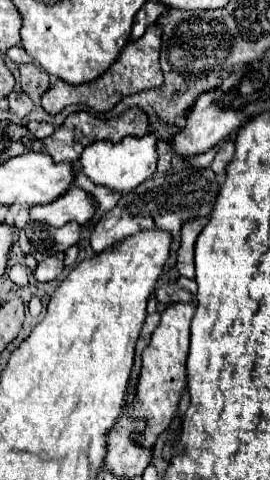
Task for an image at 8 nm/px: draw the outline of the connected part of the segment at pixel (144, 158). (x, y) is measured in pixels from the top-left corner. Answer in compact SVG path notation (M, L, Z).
M148 133L144 137L124 137L120 143L112 141L96 141L88 145L80 155L82 173L100 187L108 187L110 191L130 193L140 183L148 181L156 169L156 133Z

